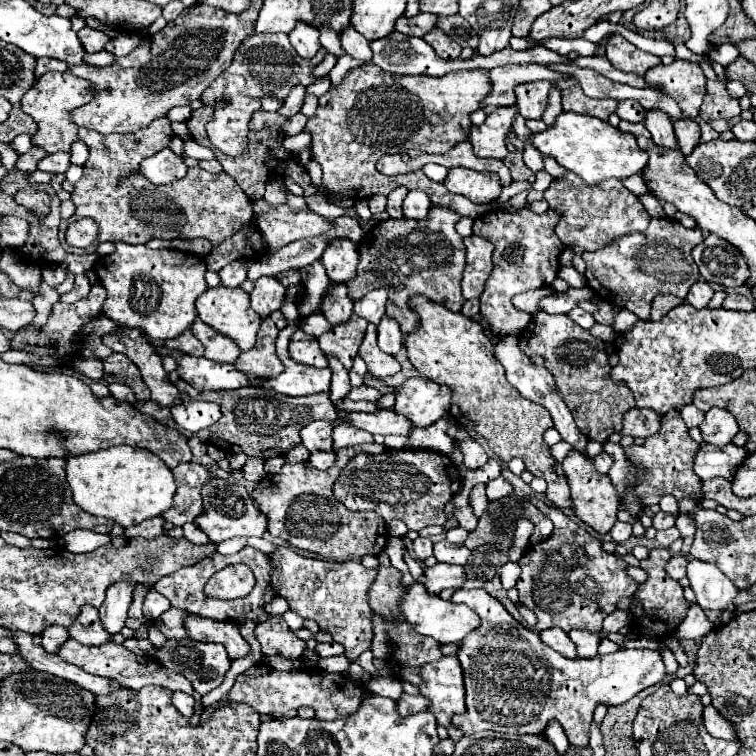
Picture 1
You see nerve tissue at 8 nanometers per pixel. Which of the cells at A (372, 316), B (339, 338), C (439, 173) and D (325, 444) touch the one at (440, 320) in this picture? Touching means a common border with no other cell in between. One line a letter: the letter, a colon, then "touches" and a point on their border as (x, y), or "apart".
A: apart
B: apart
C: apart
D: apart

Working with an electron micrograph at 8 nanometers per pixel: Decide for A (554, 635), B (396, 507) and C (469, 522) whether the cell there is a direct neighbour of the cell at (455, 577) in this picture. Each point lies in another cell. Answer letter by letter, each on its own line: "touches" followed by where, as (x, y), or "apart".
A: apart
B: apart
C: apart

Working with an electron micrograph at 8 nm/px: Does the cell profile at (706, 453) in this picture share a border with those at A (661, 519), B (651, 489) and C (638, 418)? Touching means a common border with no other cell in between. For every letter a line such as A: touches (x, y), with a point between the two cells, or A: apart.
A: apart
B: touches (693, 465)
C: apart

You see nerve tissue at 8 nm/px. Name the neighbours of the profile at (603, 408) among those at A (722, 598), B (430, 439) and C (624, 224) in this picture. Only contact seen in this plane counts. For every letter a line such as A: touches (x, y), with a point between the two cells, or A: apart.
A: apart
B: apart
C: apart

